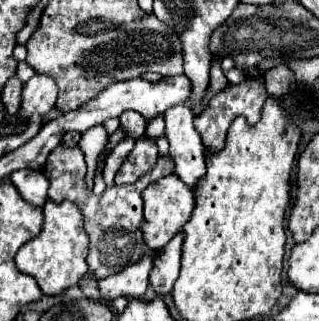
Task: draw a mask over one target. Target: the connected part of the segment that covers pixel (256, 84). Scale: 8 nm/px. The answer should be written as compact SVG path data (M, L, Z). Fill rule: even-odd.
M258 77L258 79L244 79L238 85L228 85L222 93L218 93L216 97L212 97L208 109L202 111L202 115L198 115L194 119L194 127L202 135L204 145L212 147L212 149L218 149L218 147L222 149L226 131L228 131L232 119L238 117L238 115L244 115L250 125L256 123L260 119L260 111L262 111L262 105L264 105L266 97L268 97L268 93L264 91L264 79L262 77Z

